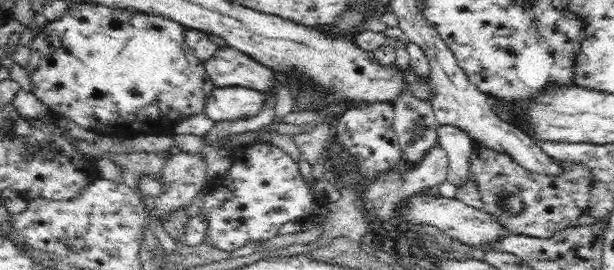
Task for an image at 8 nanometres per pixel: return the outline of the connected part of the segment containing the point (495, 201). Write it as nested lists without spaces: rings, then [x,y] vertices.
[[[475,144],[470,156],[468,178],[476,182],[485,210],[504,228],[515,235],[549,239],[586,213],[589,192],[595,181],[591,169],[579,163],[562,160],[558,164],[562,168],[558,175],[535,173],[521,167],[507,153]]]

